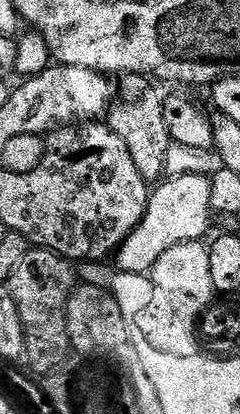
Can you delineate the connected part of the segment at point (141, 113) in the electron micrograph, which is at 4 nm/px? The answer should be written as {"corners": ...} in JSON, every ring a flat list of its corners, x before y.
{"corners":[[140,74,124,75,120,82,125,93,125,106,114,105,107,115,107,124,121,137,123,144,127,144,127,152,131,152,135,168,139,168,139,176,147,183,160,183,166,177,167,148,173,145,167,123,163,121,163,94,148,77]]}

